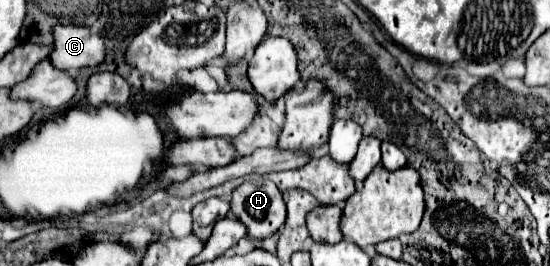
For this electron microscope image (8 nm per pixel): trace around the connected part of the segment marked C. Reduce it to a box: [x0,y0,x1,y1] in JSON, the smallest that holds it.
[50,24,106,70]

